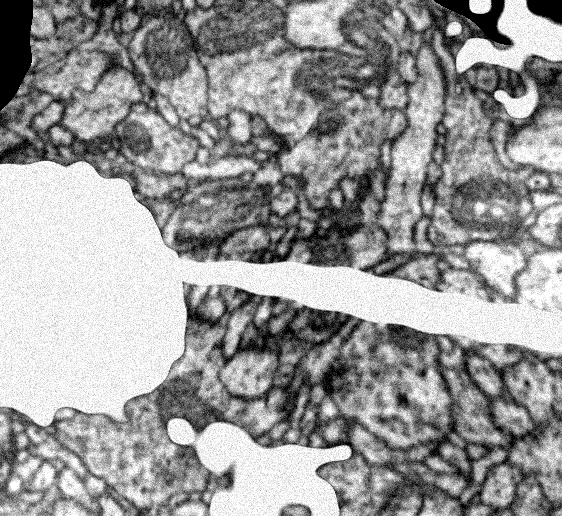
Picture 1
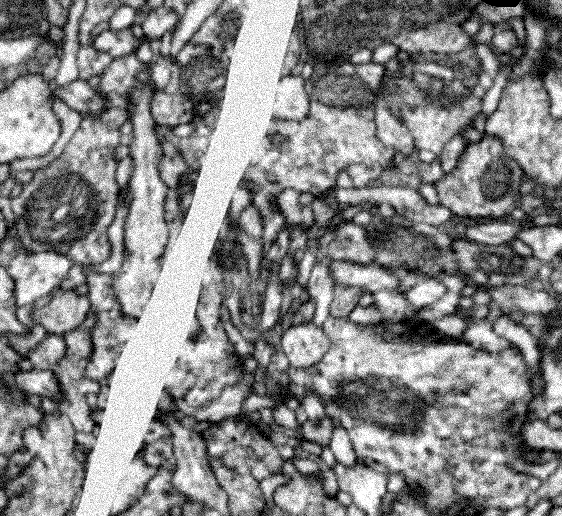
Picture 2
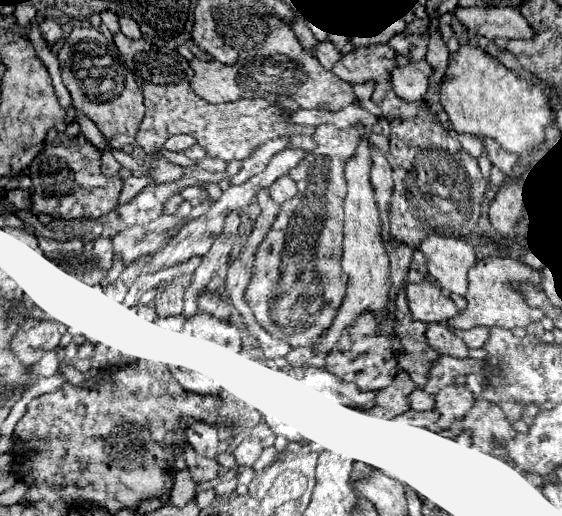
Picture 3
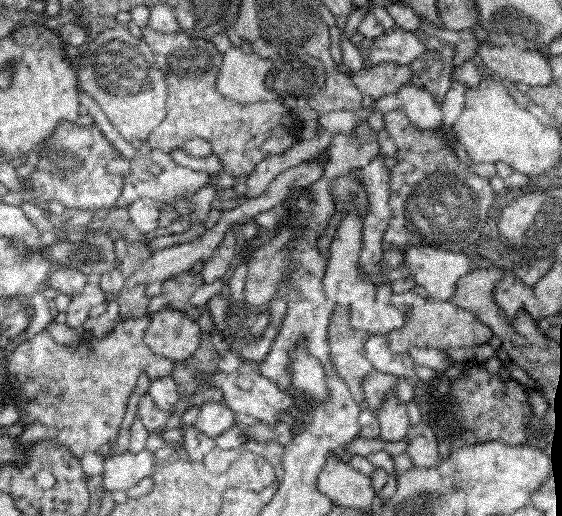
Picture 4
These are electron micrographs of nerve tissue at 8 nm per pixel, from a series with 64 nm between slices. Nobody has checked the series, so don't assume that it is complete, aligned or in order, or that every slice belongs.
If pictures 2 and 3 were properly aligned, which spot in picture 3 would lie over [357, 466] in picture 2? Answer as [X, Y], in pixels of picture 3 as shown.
[170, 512]

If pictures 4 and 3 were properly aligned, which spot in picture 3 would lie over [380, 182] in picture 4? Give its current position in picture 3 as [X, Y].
[380, 159]

